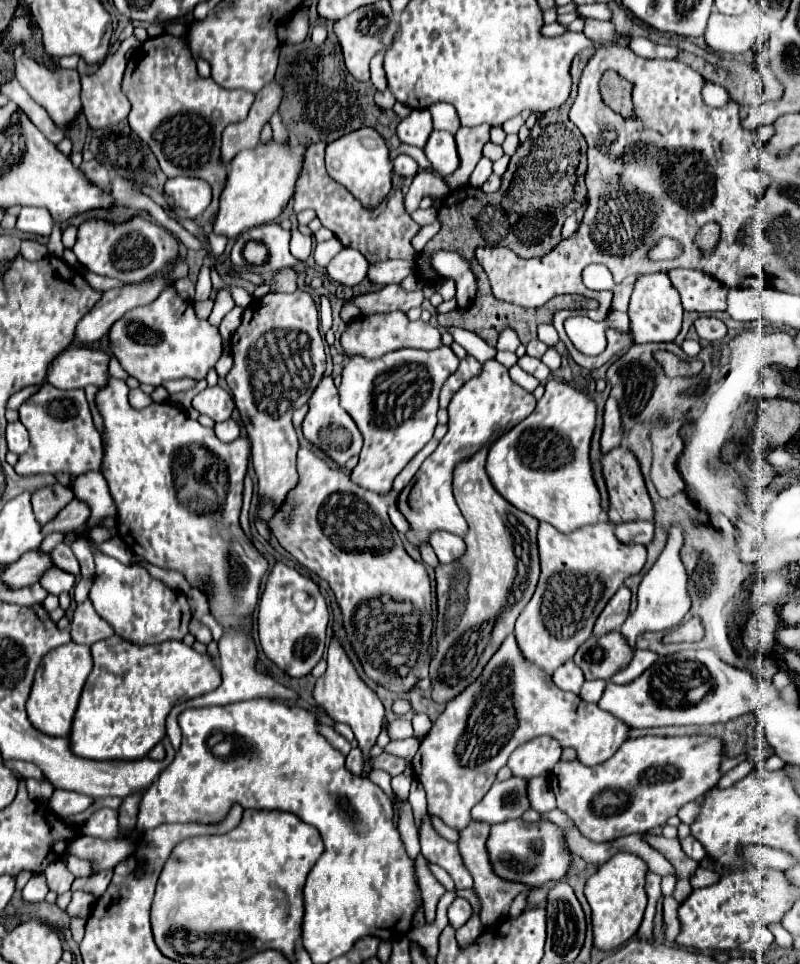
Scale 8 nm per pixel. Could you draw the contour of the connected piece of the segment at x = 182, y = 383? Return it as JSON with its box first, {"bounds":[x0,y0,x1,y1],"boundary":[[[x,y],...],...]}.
{"bounds":[163,378,195,392],"boundary":[[[183,378],[183,380],[169,380],[165,382],[163,386],[169,392],[179,392],[179,390],[187,390],[187,388],[193,388],[195,386],[195,380],[189,380],[189,378]]]}

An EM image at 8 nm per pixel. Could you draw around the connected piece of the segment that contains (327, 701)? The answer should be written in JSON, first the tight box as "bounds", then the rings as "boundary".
{"bounds":[315,636,383,756],"boundary":[[[333,636],[331,644],[327,648],[327,672],[317,678],[315,684],[315,700],[325,708],[325,712],[335,720],[335,722],[345,722],[353,728],[353,734],[359,742],[359,748],[369,756],[371,746],[375,744],[381,724],[383,724],[383,704],[377,698],[377,694],[359,678],[351,658],[343,650],[341,642]]]}

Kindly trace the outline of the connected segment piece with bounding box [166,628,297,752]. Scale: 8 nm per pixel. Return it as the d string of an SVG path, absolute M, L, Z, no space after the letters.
M231 628L227 634L221 636L221 640L219 640L219 666L221 666L221 674L223 674L223 684L217 690L175 706L167 717L167 736L176 752L180 748L182 739L177 717L186 708L231 704L231 702L251 700L251 698L261 698L261 696L269 696L269 698L277 698L277 700L295 700L297 698L297 694L293 690L285 688L283 684L277 684L271 676L257 670L257 646L255 646L253 632L249 628Z

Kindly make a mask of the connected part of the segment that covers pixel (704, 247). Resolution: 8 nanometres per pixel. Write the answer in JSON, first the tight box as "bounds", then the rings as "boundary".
{"bounds":[695,222,721,254],"boundary":[[[709,222],[699,230],[699,234],[695,236],[695,244],[703,254],[711,254],[715,250],[715,246],[719,242],[719,234],[721,234],[719,230],[721,228],[715,222]]]}

